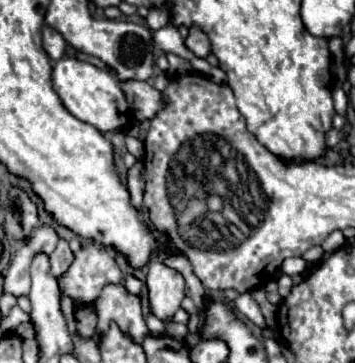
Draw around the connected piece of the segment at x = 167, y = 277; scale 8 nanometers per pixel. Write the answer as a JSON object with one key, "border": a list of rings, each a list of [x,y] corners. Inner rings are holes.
{"border":[[[151,261],[145,283],[149,289],[151,311],[161,321],[173,317],[181,305],[183,291],[185,291],[183,275],[171,267],[167,267],[161,261]]]}

